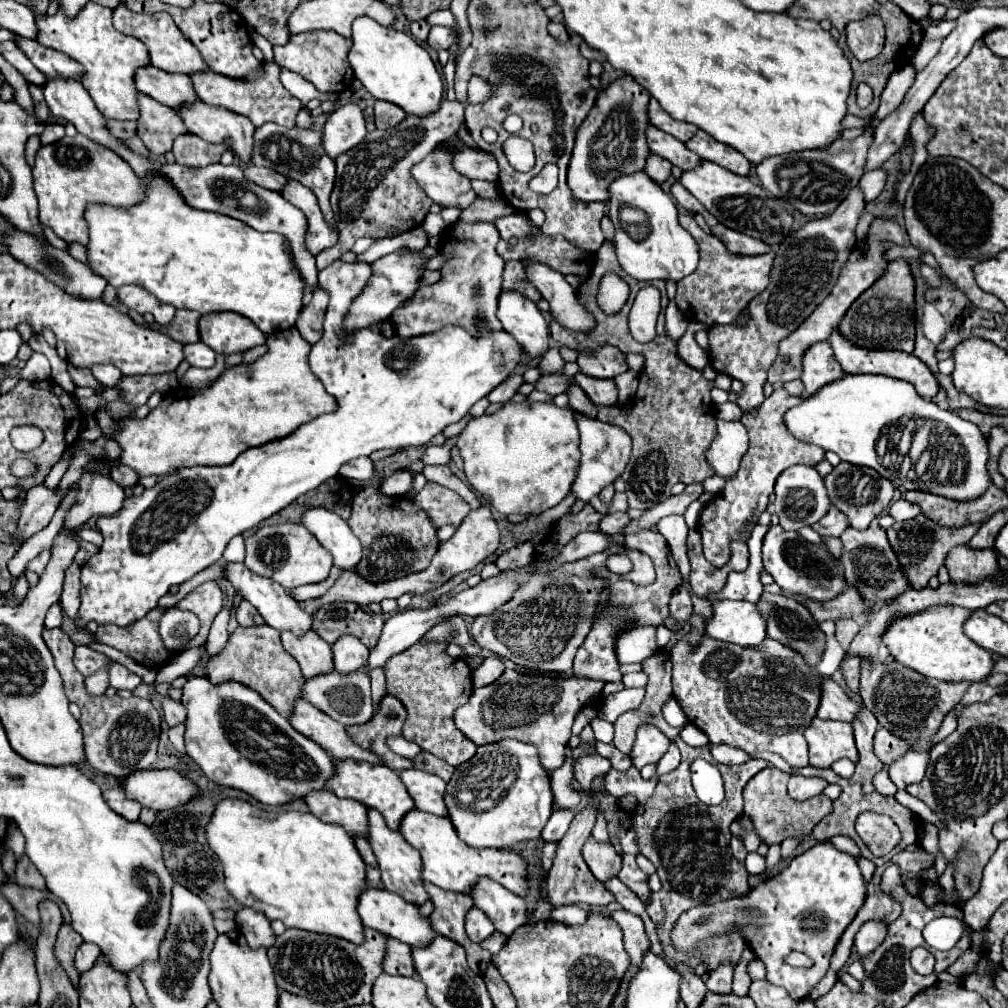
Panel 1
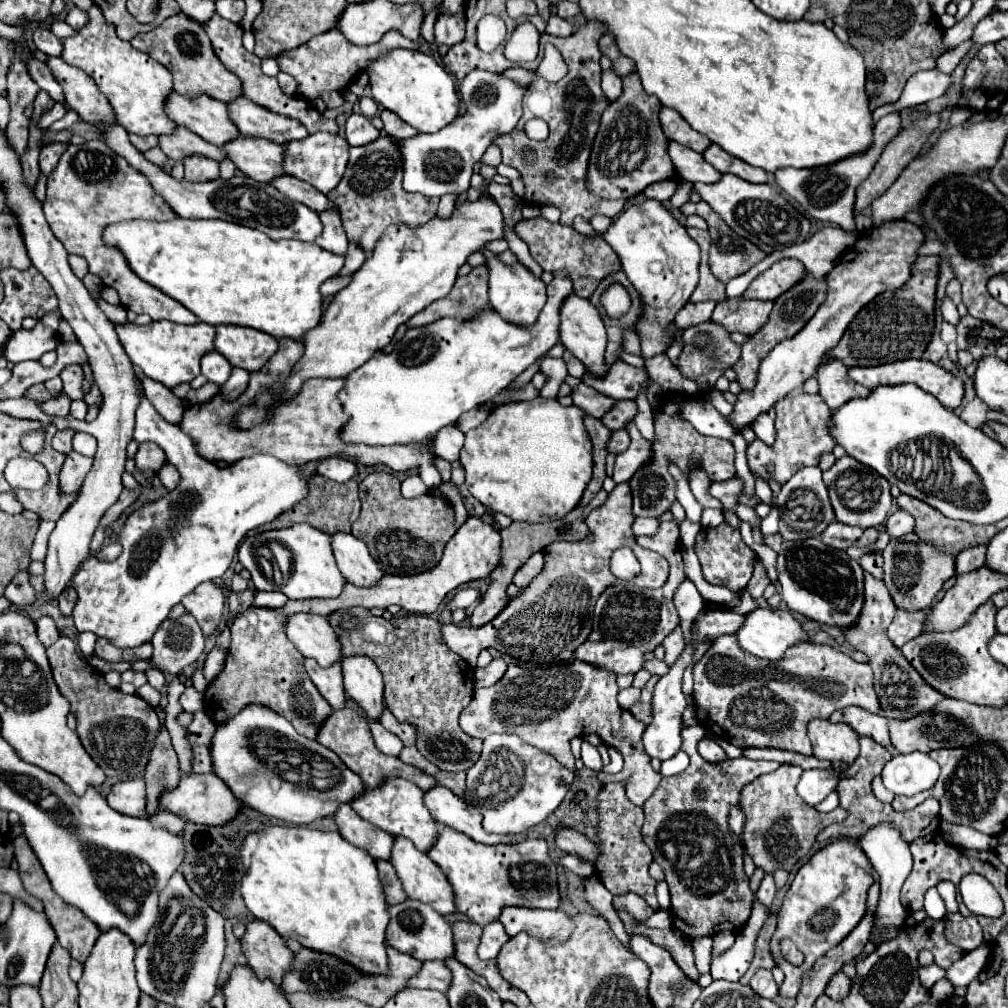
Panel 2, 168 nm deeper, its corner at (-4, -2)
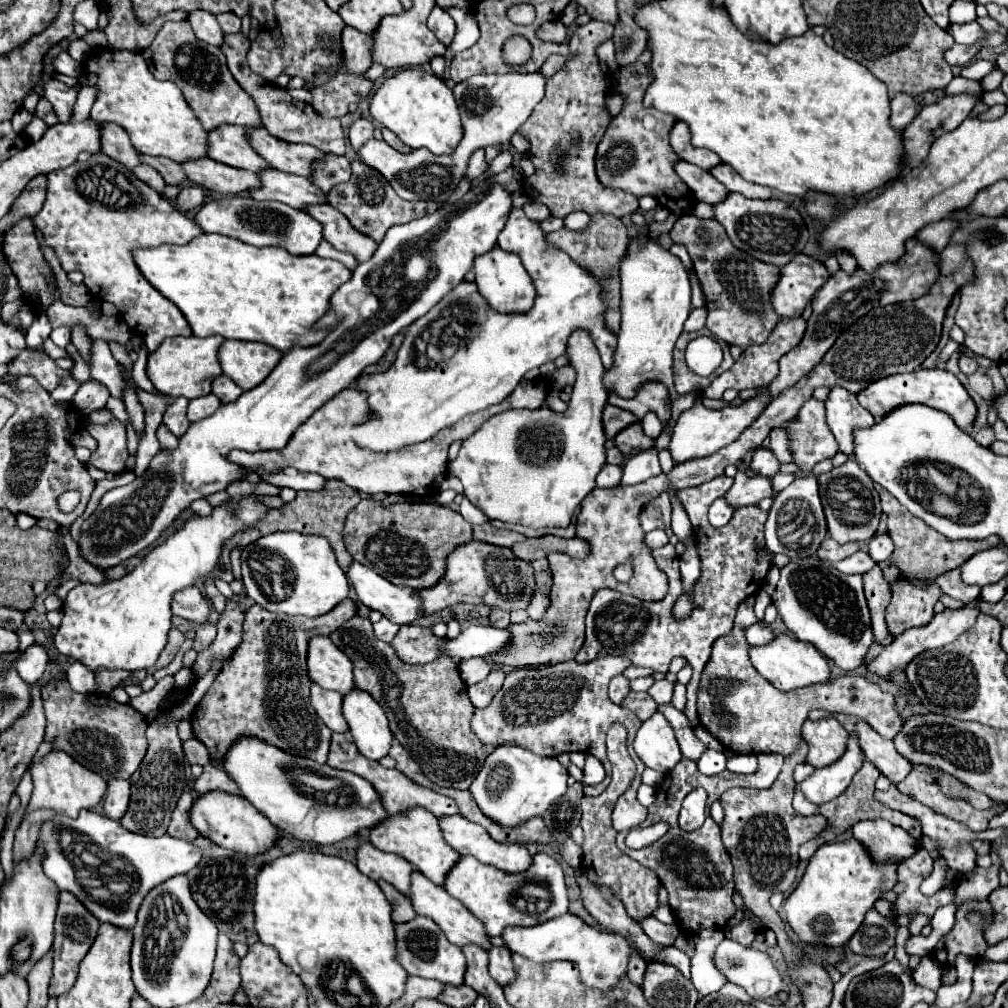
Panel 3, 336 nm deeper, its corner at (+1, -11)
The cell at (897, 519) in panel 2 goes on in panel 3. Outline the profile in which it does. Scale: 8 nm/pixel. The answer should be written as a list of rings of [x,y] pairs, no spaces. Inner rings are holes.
[[[876,535],[876,537],[870,539],[868,555],[872,557],[872,561],[880,563],[880,561],[890,559],[892,551],[894,551],[894,545],[892,545],[892,539],[888,535]]]

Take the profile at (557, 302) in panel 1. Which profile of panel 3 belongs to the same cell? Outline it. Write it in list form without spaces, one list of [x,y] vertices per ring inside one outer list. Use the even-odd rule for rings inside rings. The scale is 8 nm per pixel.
[[[586,331],[572,333],[566,355],[570,357],[570,365],[578,375],[566,413],[554,413],[548,407],[534,411],[510,409],[498,413],[490,417],[474,435],[462,441],[458,457],[448,465],[448,471],[462,481],[468,501],[478,507],[490,521],[498,519],[502,523],[514,523],[532,529],[568,527],[582,499],[596,487],[596,475],[606,465],[606,437],[602,427],[602,409],[608,403],[608,393],[602,385],[602,375],[606,369],[600,361],[596,345]]]

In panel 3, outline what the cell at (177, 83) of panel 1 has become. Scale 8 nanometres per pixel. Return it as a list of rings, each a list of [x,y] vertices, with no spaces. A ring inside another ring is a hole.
[[[222,125],[208,133],[208,157],[218,163],[224,163],[236,169],[248,169],[254,173],[270,167],[250,147],[244,127],[238,127],[238,125]]]

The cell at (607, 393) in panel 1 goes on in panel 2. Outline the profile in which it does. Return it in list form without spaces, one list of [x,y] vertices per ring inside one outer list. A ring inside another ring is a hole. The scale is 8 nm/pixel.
[[[615,400],[615,406],[611,406],[611,410],[607,410],[607,414],[603,414],[601,422],[611,428],[611,430],[617,430],[617,428],[623,428],[629,420],[633,420],[633,416],[637,414],[637,406],[635,402],[627,402],[627,400]]]

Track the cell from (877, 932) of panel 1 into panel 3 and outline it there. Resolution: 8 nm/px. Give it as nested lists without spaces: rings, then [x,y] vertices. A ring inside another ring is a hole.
[[[886,819],[858,821],[852,827],[852,831],[854,831],[854,837],[860,843],[864,843],[864,847],[870,851],[870,855],[878,863],[882,863],[890,857],[914,855],[914,843],[918,843],[914,837],[910,837],[908,831],[892,825]]]

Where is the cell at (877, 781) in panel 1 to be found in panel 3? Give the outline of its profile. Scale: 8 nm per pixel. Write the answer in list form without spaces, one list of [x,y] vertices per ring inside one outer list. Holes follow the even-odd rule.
[[[890,785],[888,787],[888,791],[876,791],[876,799],[878,801],[882,801],[882,803],[886,803],[886,805],[890,805],[892,809],[898,809],[900,813],[906,813],[906,815],[910,815],[910,817],[916,817],[918,821],[920,821],[920,827],[922,827],[922,833],[924,835],[928,835],[938,847],[940,847],[940,855],[942,855],[942,859],[946,861],[946,865],[950,867],[950,869],[956,869],[956,871],[960,871],[960,873],[970,873],[972,869],[976,867],[976,856],[975,851],[972,848],[972,841],[974,839],[980,839],[980,841],[993,842],[996,839],[1006,835],[1005,828],[997,828],[986,831],[980,831],[980,833],[974,833],[974,831],[970,831],[968,827],[964,827],[962,823],[956,823],[956,821],[952,821],[952,819],[948,819],[948,817],[944,817],[944,815],[940,815],[940,813],[936,813],[936,811],[932,811],[932,809],[928,809],[928,807],[924,807],[922,803],[918,803],[918,801],[910,801],[906,795],[902,795],[900,791],[898,791],[898,787],[896,785]]]

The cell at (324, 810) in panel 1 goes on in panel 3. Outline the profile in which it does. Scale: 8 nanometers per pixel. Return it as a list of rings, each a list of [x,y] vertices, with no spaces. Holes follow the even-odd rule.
[[[360,835],[360,847],[356,859],[358,859],[358,869],[364,875],[368,875],[374,881],[384,879],[386,883],[394,885],[400,893],[410,897],[410,875],[414,873],[414,867],[410,867],[406,859],[378,851],[362,835]]]

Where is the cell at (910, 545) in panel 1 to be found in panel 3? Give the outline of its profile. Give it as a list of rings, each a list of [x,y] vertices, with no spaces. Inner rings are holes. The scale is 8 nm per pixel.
[[[904,579],[892,583],[892,601],[886,609],[886,623],[892,637],[898,637],[910,627],[924,627],[934,617],[934,605],[942,591],[936,583],[928,583],[928,589],[920,589]]]

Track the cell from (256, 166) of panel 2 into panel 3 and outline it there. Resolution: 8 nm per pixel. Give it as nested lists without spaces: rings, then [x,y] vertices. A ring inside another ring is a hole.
[[[272,167],[258,175],[262,179],[262,187],[252,191],[252,197],[258,201],[280,201],[300,211],[306,211],[310,205],[328,203],[326,193],[318,191],[318,187],[314,187],[306,177],[282,173]]]

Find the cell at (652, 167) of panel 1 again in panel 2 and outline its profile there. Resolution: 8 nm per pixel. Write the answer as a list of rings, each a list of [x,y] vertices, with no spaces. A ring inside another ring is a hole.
[[[667,178],[667,180],[663,180],[663,182],[655,182],[655,184],[647,186],[647,188],[643,190],[643,194],[649,196],[649,198],[655,198],[655,200],[659,200],[659,202],[665,202],[665,200],[669,200],[669,198],[673,196],[675,188],[677,188],[677,180],[675,180],[675,178]]]

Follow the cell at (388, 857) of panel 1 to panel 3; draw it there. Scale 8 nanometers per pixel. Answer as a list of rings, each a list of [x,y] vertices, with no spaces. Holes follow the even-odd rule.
[[[414,871],[412,875],[412,887],[410,887],[410,899],[412,899],[412,905],[416,909],[418,915],[424,915],[424,917],[430,917],[434,919],[440,929],[446,933],[448,941],[452,941],[454,945],[458,947],[464,947],[464,945],[478,945],[482,949],[490,949],[490,937],[486,933],[486,927],[482,925],[482,921],[478,917],[474,917],[458,899],[454,899],[452,895],[448,895],[448,891],[444,887],[438,887],[434,885],[430,879],[426,879],[424,875],[420,875],[418,871]]]

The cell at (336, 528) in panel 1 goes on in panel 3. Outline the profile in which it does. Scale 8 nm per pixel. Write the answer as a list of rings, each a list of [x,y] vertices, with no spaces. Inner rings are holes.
[[[356,561],[348,571],[348,581],[354,585],[362,605],[380,611],[396,625],[410,625],[424,617],[422,599],[412,587],[394,585]]]

